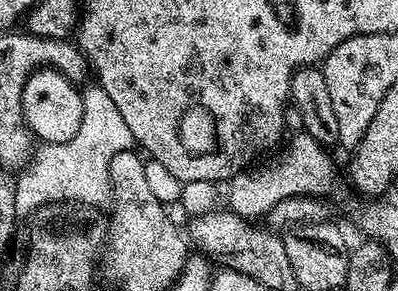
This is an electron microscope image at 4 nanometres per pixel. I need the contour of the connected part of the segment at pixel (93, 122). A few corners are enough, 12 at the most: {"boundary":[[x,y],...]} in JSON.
{"boundary":[[99,84],[82,128],[35,147],[19,201],[107,207],[111,161],[134,139]]}

